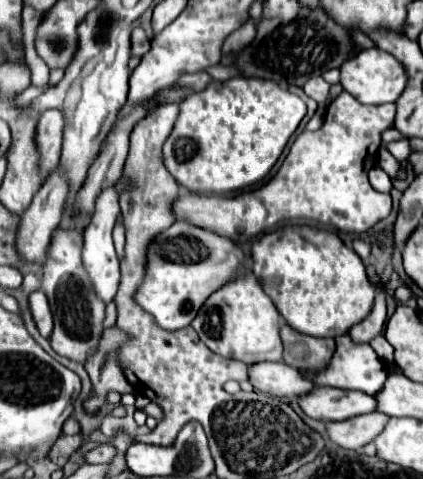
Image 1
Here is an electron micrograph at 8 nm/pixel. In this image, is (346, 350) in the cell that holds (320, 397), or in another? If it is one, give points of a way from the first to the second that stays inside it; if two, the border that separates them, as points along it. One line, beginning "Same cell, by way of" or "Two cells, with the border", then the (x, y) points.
Two cells, with the border (314, 387), (330, 386), (333, 388), (340, 388), (341, 390), (358, 390), (361, 392), (365, 392), (365, 394), (374, 396)

